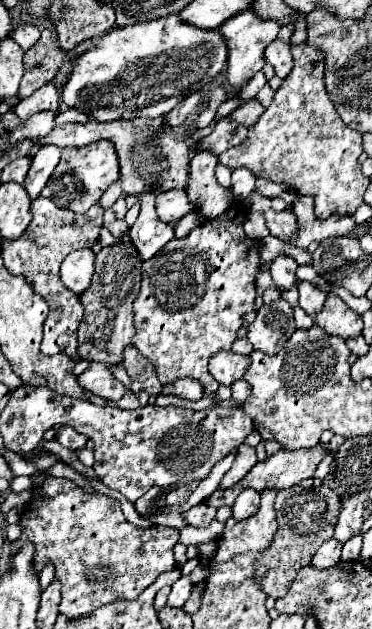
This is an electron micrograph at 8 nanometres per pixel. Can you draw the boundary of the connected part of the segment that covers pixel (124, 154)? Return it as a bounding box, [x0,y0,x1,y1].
[33,118,191,194]

